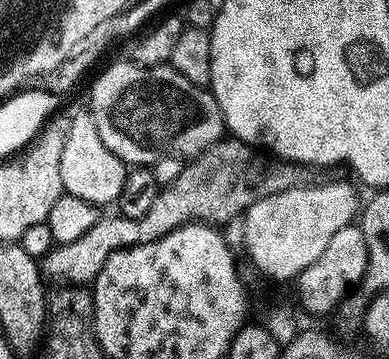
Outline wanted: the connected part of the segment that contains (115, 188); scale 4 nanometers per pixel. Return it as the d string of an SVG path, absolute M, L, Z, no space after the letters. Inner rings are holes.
M83 113L71 119L65 149L61 152L61 185L66 194L81 197L81 201L94 203L100 209L106 208L106 203L114 204L118 200L128 170L128 164L105 149L90 114Z

